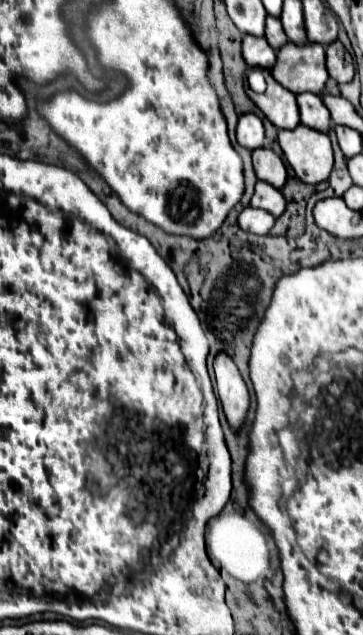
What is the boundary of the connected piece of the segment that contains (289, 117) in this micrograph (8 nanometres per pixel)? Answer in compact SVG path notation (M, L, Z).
M262 70L266 78L266 92L256 94L250 88L246 88L248 98L262 110L262 114L278 128L278 130L290 130L300 124L298 116L298 106L296 106L296 96L282 88L270 74L270 70Z

